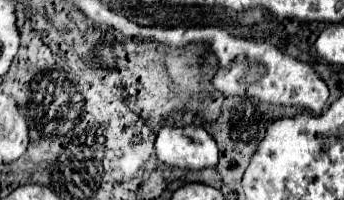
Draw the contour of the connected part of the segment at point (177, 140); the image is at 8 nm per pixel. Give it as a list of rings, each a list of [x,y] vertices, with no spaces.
[[[163,127],[155,139],[157,157],[179,169],[207,169],[217,165],[217,145],[203,127]]]

